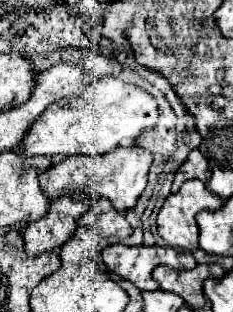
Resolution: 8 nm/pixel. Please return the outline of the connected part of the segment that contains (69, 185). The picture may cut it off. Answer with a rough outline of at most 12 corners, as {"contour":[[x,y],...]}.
{"contour":[[152,152],[70,156],[40,174],[50,200],[82,190],[134,208]]}

